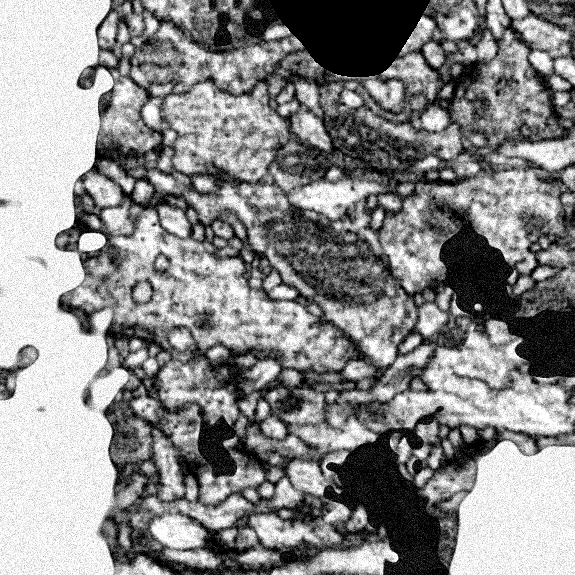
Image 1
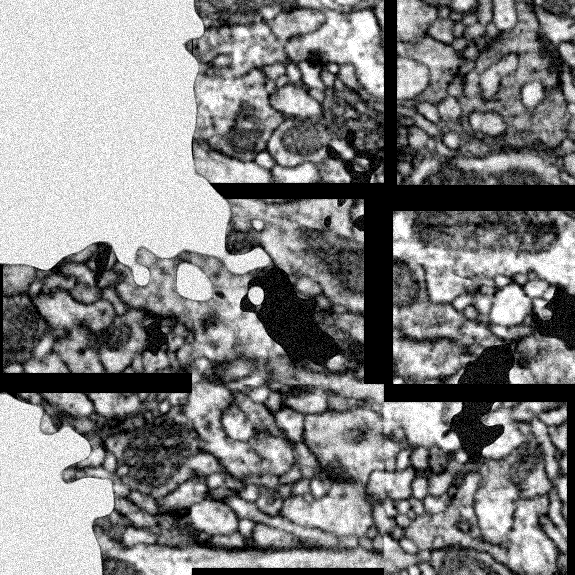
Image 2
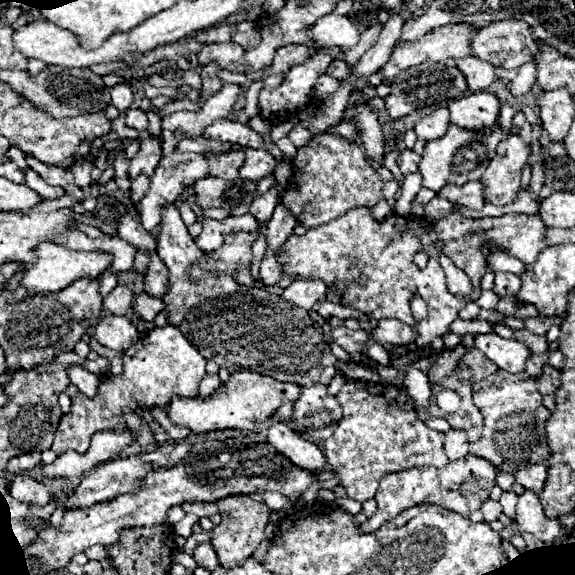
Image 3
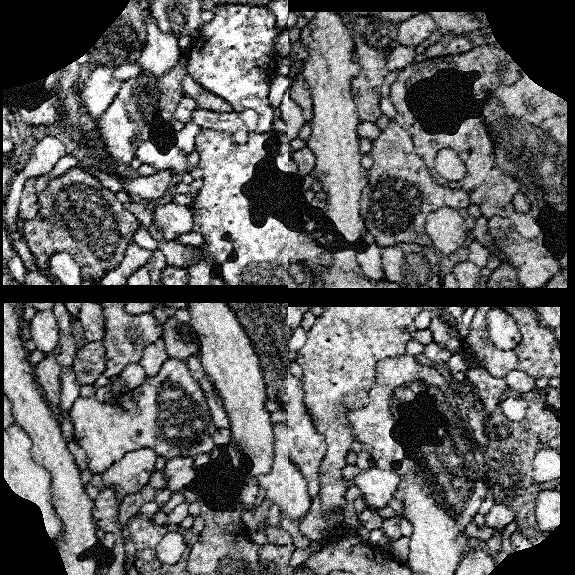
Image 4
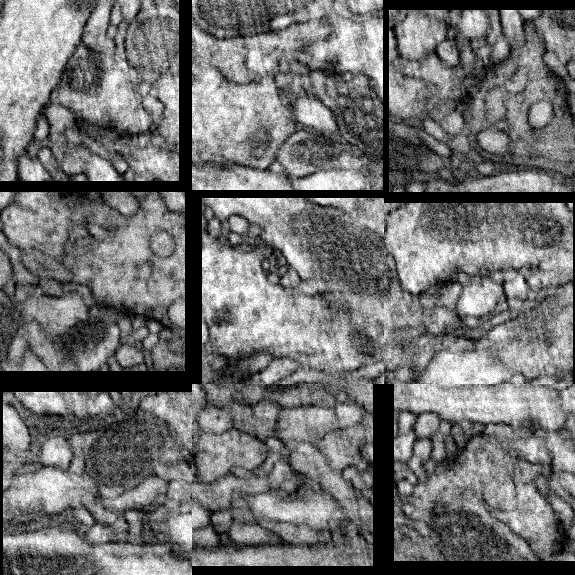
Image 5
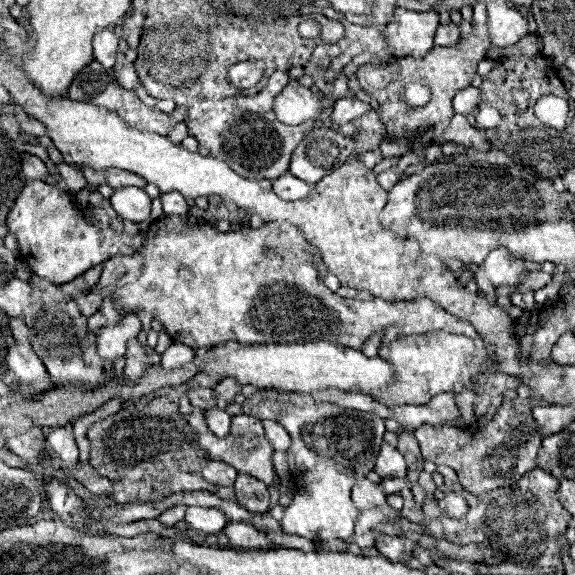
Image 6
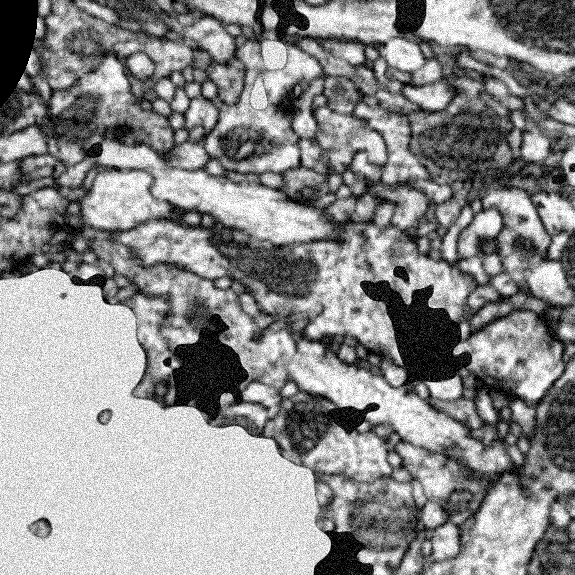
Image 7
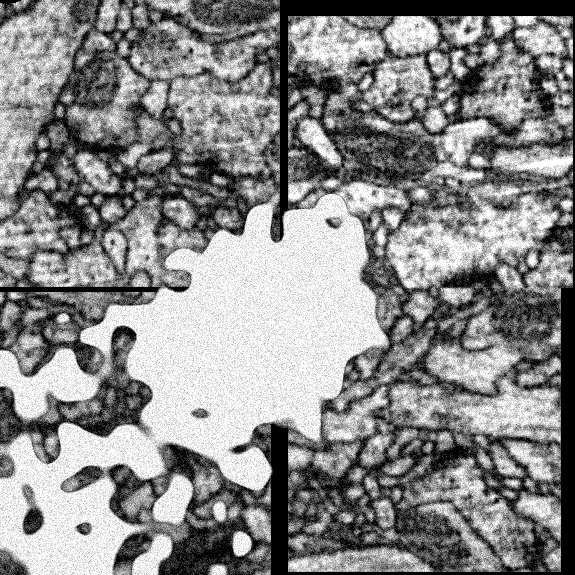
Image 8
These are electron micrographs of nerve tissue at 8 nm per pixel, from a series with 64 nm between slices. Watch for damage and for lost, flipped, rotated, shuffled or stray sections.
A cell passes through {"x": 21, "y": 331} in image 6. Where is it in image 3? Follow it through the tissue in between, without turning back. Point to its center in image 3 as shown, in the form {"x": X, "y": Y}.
{"x": 506, "y": 112}

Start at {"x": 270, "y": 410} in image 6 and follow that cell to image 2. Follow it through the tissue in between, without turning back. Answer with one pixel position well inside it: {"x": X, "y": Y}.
{"x": 308, "y": 397}

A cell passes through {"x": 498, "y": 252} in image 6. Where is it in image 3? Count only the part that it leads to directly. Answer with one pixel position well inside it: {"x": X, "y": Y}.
{"x": 117, "y": 332}

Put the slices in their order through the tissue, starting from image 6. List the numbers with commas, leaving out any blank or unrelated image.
6, 4, 7, 2, 5, 1, 8, 3

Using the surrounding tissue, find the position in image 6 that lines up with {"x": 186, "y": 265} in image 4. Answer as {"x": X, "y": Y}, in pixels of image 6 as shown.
{"x": 223, "y": 372}

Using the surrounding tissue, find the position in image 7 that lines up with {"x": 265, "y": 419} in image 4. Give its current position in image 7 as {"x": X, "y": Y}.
{"x": 199, "y": 214}

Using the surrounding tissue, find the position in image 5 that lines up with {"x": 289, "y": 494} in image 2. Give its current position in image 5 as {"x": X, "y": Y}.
{"x": 262, "y": 488}

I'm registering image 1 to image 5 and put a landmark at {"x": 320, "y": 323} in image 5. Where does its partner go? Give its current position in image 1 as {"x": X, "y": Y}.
{"x": 302, "y": 327}

